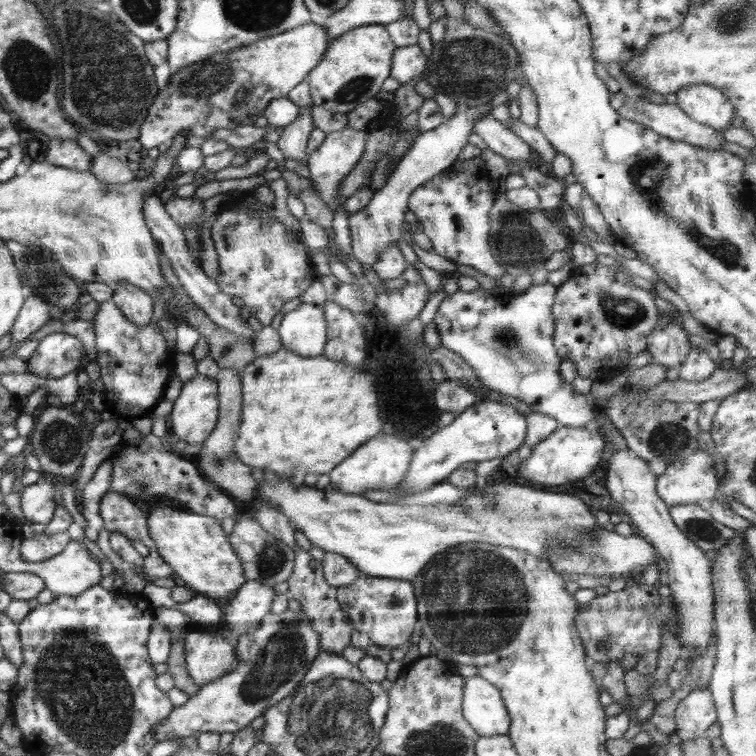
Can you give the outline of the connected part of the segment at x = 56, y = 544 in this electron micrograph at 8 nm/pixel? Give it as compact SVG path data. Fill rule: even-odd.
M67 530L52 535L36 533L32 538L23 539L20 555L25 561L40 562L60 554L70 541Z

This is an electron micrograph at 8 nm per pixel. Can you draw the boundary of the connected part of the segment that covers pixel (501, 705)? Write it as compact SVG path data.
M480 675L466 678L462 714L479 736L504 736L510 730L510 715L500 690Z

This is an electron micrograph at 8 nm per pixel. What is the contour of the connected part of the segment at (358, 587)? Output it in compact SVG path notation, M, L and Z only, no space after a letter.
M364 574L352 584L337 588L336 598L351 626L365 632L374 643L374 649L402 648L418 627L417 600L411 581Z

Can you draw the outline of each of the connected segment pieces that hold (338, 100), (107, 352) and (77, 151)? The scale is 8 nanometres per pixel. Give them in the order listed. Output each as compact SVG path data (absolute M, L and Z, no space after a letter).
M360 25L341 34L328 45L318 66L307 74L313 104L340 114L348 114L370 98L392 106L393 93L381 88L384 80L390 76L396 49L385 25Z
M108 300L100 303L93 320L96 341L97 363L100 366L100 377L105 386L105 410L116 414L118 422L132 423L136 418L146 417L153 406L162 399L165 385L172 378L176 353L168 347L168 341L159 329L156 322L150 322L146 326L138 326L122 314L122 311Z
M51 139L46 148L46 162L53 166L62 166L76 171L90 171L93 157L85 152L77 142Z

